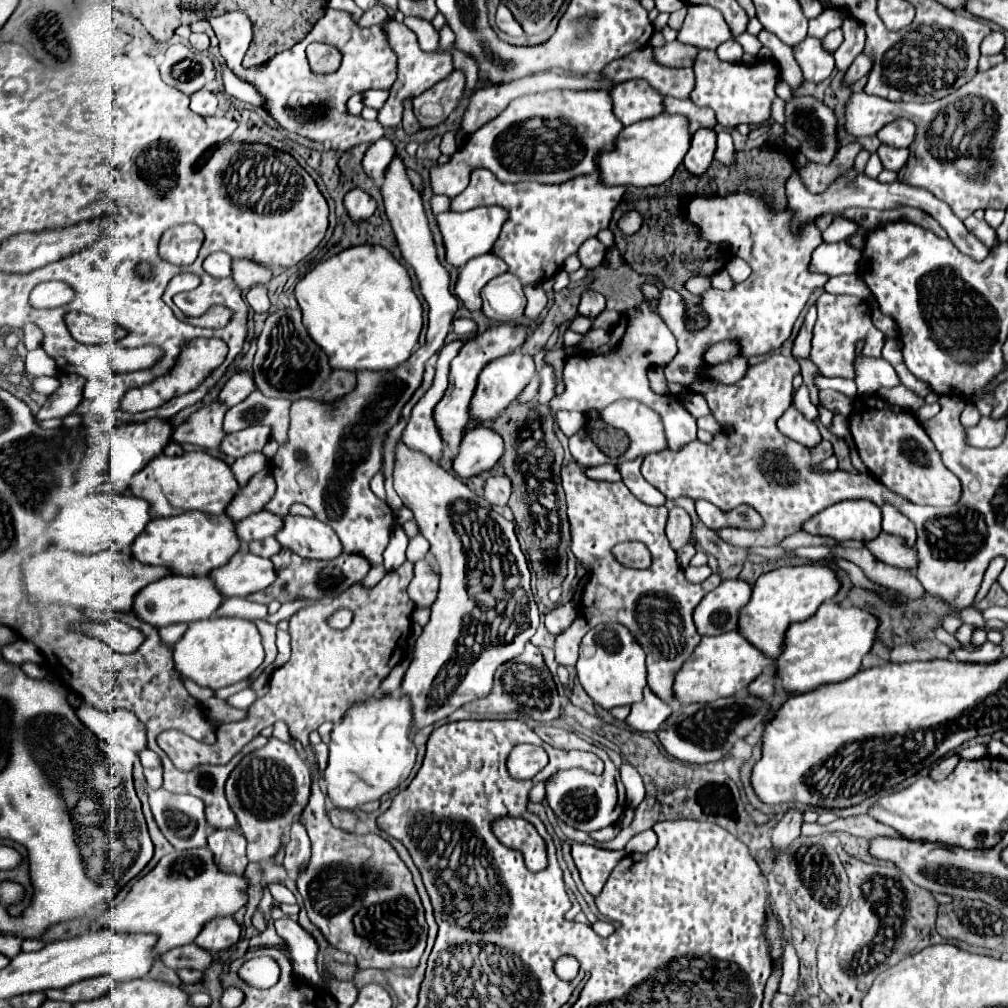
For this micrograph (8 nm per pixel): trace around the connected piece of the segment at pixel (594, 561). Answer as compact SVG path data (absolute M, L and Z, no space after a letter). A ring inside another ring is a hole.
M577 462L565 464L561 470L561 480L563 480L563 490L567 496L567 518L569 518L569 528L571 528L571 552L573 552L578 562L591 574L591 580L585 586L583 592L583 606L581 606L581 614L577 616L577 620L571 624L571 628L567 628L565 632L561 632L555 638L555 660L561 666L575 666L579 658L579 647L581 638L597 624L609 624L609 622L619 622L623 626L627 626L631 630L631 634L635 636L635 640L641 644L641 648L647 654L647 682L649 688L653 692L657 692L657 696L665 702L675 702L673 696L673 680L677 676L677 672L681 670L681 664L693 654L695 646L701 642L701 636L697 634L697 628L693 624L693 608L697 608L697 604L703 600L703 596L707 592L711 592L713 588L717 588L721 584L719 574L711 574L709 580L705 580L703 584L691 584L685 574L683 568L677 562L677 554L671 548L667 536L665 536L665 522L667 522L667 508L665 506L649 506L641 500L637 500L629 488L625 488L623 482L595 482L589 480L583 474L583 468ZM623 539L636 539L643 542L651 554L653 554L653 564L649 570L631 570L621 566L611 548L617 542L623 542Z

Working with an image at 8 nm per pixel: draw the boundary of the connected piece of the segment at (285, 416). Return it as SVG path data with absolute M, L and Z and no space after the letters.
M259 390L251 392L241 404L229 408L225 416L225 432L237 432L253 424L265 424L273 430L273 438L283 444L289 430L289 406L285 398L269 398Z

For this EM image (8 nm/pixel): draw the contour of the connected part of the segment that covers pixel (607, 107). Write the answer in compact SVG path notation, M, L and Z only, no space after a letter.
M551 90L545 94L531 94L513 100L497 118L487 122L475 134L467 136L461 150L453 154L447 164L431 168L431 188L435 194L457 196L469 184L469 174L475 168L491 170L501 182L535 180L541 184L561 184L573 176L591 174L597 170L599 154L611 152L623 124L613 114L613 100L609 90Z

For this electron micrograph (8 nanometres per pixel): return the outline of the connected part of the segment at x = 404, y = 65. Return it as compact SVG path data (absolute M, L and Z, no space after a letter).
M389 22L385 26L385 32L387 32L387 38L389 38L389 44L391 48L395 50L397 58L399 58L399 76L397 76L397 82L393 84L393 88L389 90L389 100L385 102L385 106L379 110L379 116L377 116L377 122L383 126L383 128L395 128L399 122L401 122L401 112L403 112L403 100L407 96L419 96L421 92L429 90L433 84L437 84L439 80L443 80L445 76L451 74L453 70L453 62L451 62L451 54L441 50L441 52L435 52L435 54L427 54L423 52L421 48L417 48L417 38L415 34L399 24L399 22Z

